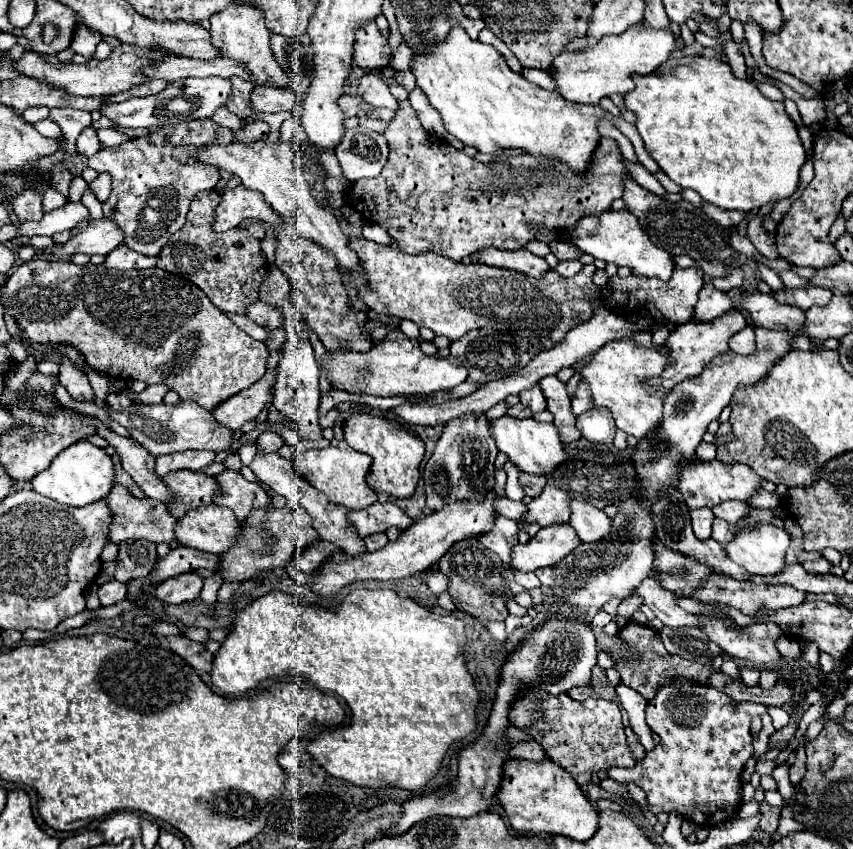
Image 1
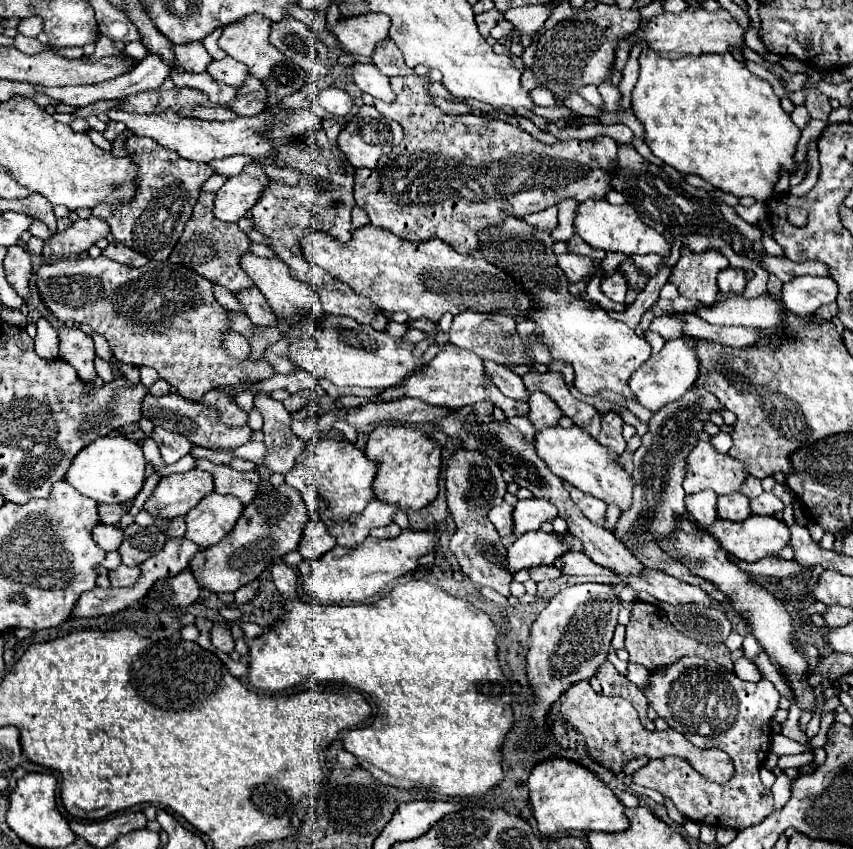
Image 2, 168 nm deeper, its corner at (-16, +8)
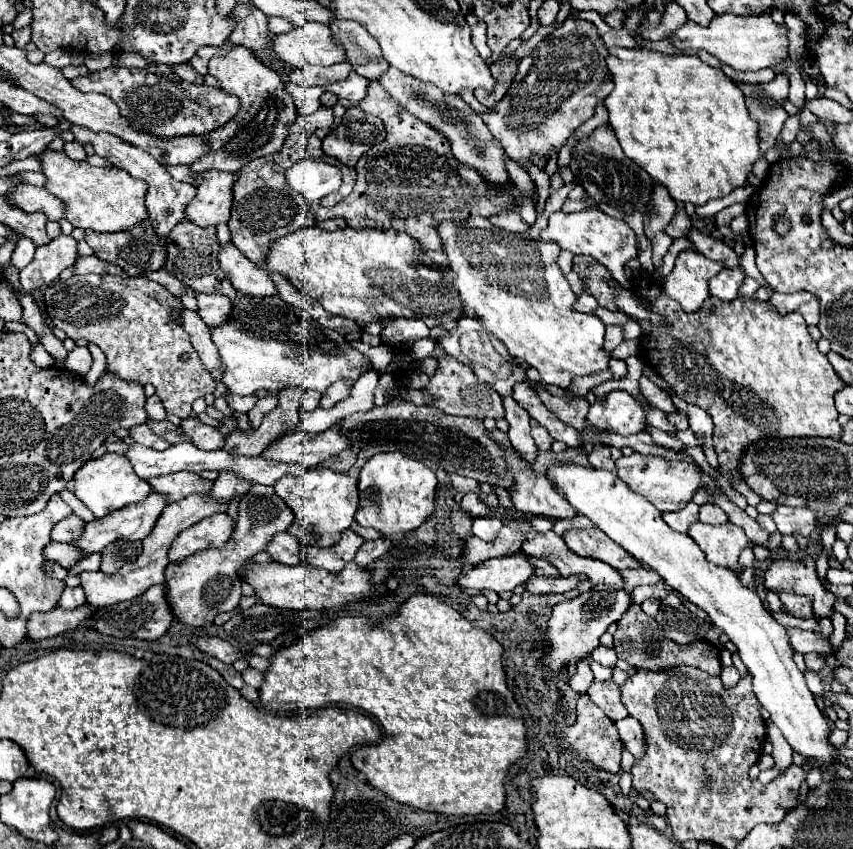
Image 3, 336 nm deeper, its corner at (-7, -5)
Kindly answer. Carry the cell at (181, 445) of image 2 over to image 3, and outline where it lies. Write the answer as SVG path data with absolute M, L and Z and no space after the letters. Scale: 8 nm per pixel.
M137 425L137 427L133 427L129 433L131 433L131 437L133 437L137 443L147 445L147 447L151 447L151 449L165 451L165 449L169 447L169 443L167 443L165 439L157 437L157 435L147 427L147 425Z

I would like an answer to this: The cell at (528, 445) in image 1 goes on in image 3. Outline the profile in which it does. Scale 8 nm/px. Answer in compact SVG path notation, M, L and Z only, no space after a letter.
M555 461L547 469L547 477L573 505L573 509L605 531L607 537L619 543L635 559L657 571L669 587L703 609L711 617L713 625L729 637L753 677L753 691L757 699L771 713L771 721L781 729L793 751L813 759L813 767L835 761L835 749L829 745L829 723L817 709L813 693L807 689L805 677L793 661L795 651L791 649L785 627L773 619L759 595L739 581L735 571L709 563L705 553L689 535L675 533L671 527L667 527L661 511L655 509L645 497L639 497L635 491L627 489L627 485L615 473L607 469L591 469L589 465L583 467Z

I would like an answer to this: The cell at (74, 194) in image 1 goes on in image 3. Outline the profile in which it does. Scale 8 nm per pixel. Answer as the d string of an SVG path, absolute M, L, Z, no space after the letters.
M151 219L143 221L143 225L133 225L131 229L119 231L119 233L85 231L85 241L93 247L93 251L99 259L119 265L121 269L125 269L125 273L129 277L143 277L145 273L159 271L167 257L163 241L159 241L159 237L155 237L155 229L151 229Z

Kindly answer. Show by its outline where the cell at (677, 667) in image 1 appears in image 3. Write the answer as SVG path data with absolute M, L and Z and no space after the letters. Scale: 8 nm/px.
M631 605L621 621L617 623L615 631L615 651L617 657L627 661L633 669L647 669L647 671L663 671L671 669L675 665L693 665L701 671L719 677L721 675L721 661L719 661L719 649L713 643L707 641L695 641L689 645L677 645L673 641L667 641L663 635L663 629L655 623L653 617L645 615L639 605Z

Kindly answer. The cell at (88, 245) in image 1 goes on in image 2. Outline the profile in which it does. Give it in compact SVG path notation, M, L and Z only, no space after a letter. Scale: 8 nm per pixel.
M90 216L86 220L76 220L70 228L64 232L52 234L42 248L44 258L72 258L74 254L86 252L92 244L96 244L100 238L108 236L108 224L104 220Z

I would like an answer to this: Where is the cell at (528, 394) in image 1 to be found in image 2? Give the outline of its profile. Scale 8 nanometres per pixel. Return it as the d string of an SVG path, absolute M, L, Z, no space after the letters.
M532 394L530 400L530 412L528 412L528 420L532 422L532 426L536 430L542 430L542 428L550 428L550 426L556 426L558 420L562 416L562 411L556 408L556 404L552 404L552 400L548 400L546 396L540 396L540 394Z

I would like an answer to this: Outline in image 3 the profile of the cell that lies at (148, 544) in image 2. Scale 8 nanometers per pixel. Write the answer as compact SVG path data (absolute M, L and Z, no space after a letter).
M119 539L119 541L111 543L111 545L107 545L103 549L101 573L107 573L107 575L117 573L121 569L121 565L125 565L129 561L135 561L141 551L143 551L141 541L125 541L125 539Z

